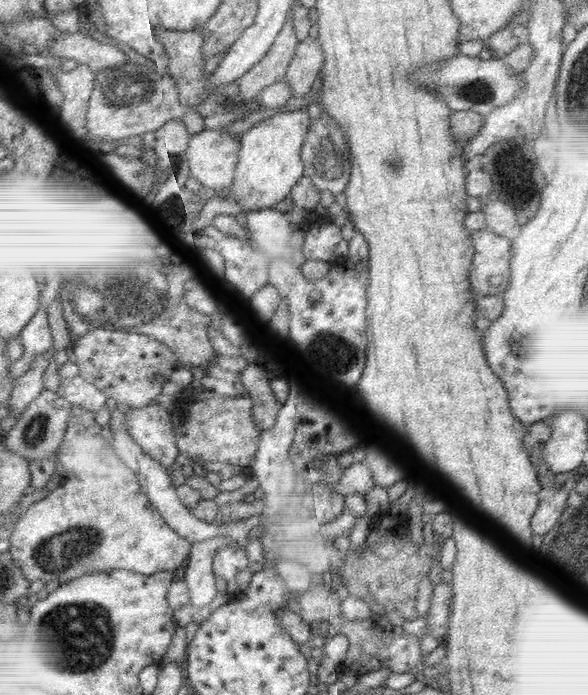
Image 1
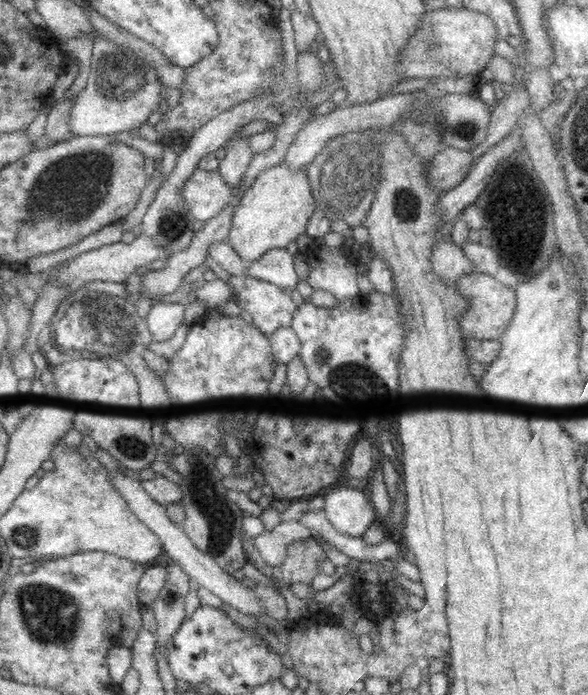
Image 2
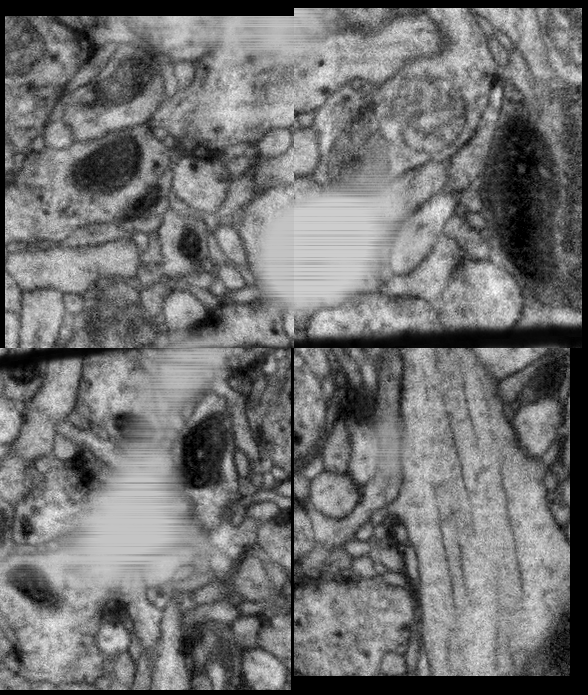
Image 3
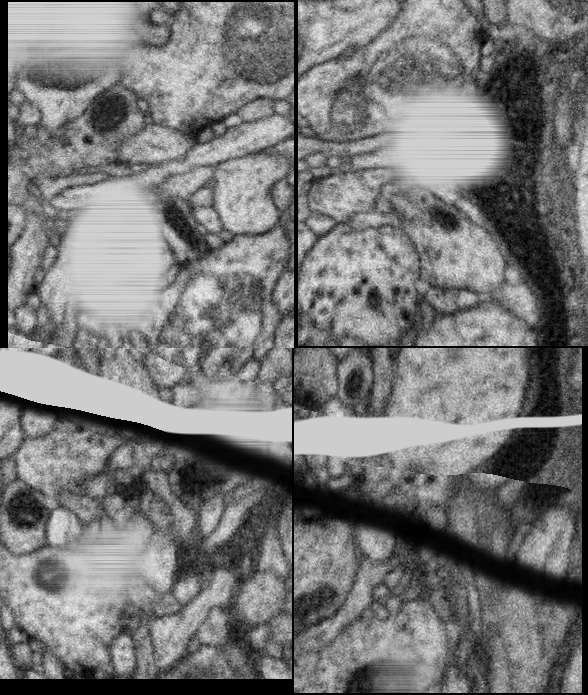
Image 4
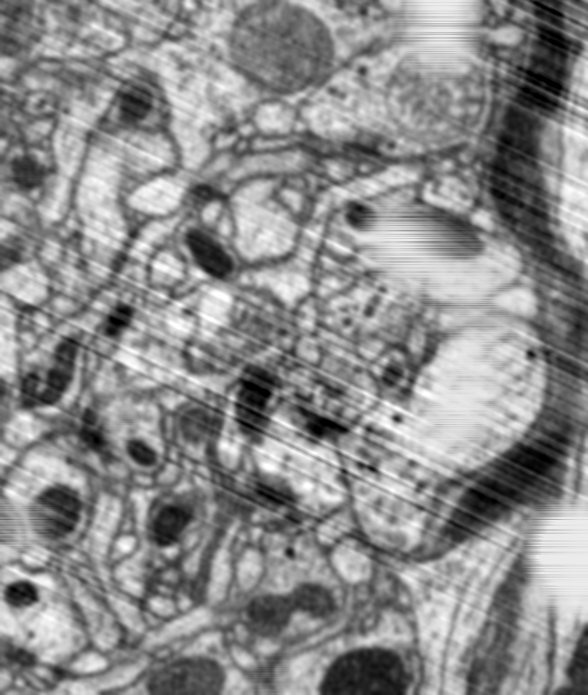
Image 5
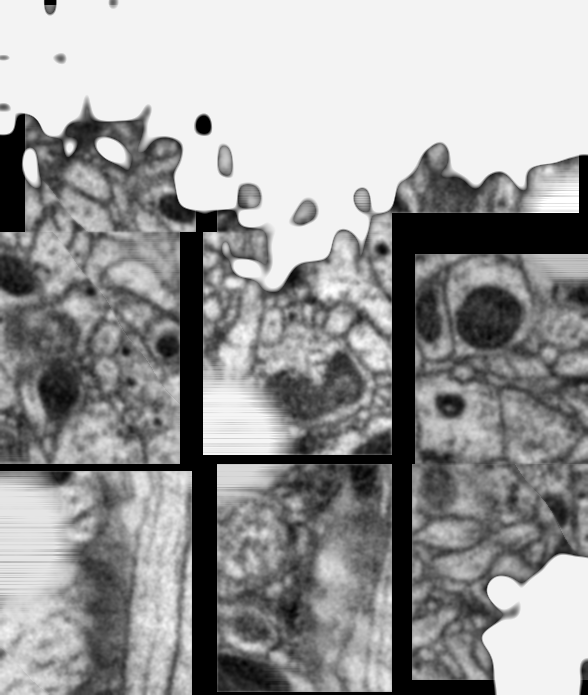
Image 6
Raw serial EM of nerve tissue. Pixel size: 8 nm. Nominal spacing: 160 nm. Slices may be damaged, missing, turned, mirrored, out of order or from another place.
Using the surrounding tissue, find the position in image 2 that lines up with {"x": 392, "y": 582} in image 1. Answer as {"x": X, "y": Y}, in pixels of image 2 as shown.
{"x": 373, "y": 616}

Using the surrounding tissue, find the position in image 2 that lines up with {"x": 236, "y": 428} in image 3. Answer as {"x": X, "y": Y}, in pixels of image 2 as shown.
{"x": 233, "y": 445}

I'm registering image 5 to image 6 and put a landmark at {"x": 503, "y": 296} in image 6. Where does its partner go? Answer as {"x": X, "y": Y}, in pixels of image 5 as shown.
{"x": 75, "y": 490}

